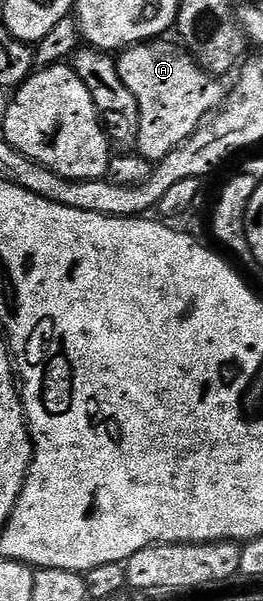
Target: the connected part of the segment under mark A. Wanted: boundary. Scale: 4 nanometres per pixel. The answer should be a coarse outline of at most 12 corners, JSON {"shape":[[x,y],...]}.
{"shape":[[169,39],[122,49],[150,163],[225,104],[226,86]]}

